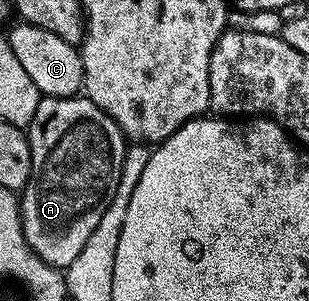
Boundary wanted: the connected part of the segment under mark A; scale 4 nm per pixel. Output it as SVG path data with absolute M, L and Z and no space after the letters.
M81 96L44 97L33 123L27 129L27 135L33 155L33 173L31 182L19 200L23 234L38 258L53 268L67 270L71 262L79 258L83 246L87 246L91 234L95 234L103 214L107 214L107 206L111 206L119 190L119 182L123 178L127 137L102 108L95 106L93 100Z

